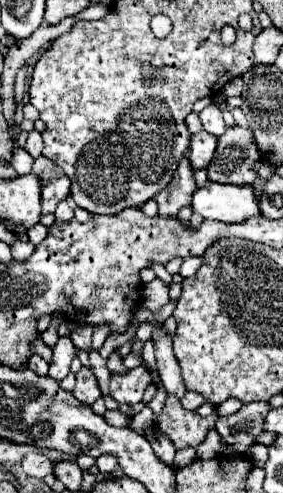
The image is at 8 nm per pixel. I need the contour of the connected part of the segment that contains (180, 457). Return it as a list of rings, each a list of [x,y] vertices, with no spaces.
[[[185,448],[182,450],[178,450],[175,454],[175,458],[172,468],[181,468],[183,466],[187,466],[193,462],[197,458],[196,449],[195,448]]]

